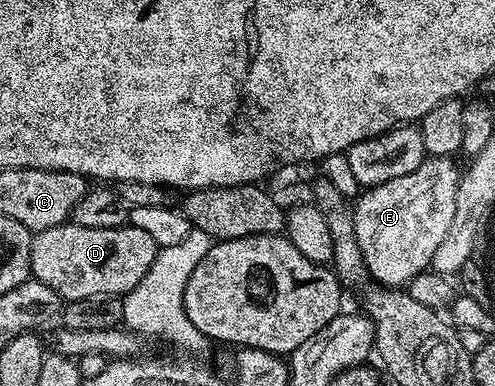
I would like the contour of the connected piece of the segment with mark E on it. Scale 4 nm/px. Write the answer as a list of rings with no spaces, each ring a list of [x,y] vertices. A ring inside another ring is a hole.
[[[429,156],[411,174],[364,189],[356,197],[352,205],[355,238],[359,242],[359,250],[363,250],[366,273],[374,276],[378,285],[400,289],[432,265],[435,250],[439,250],[439,242],[443,242],[447,230],[451,230],[451,218],[455,218],[455,198],[462,169],[453,163],[448,156]]]

